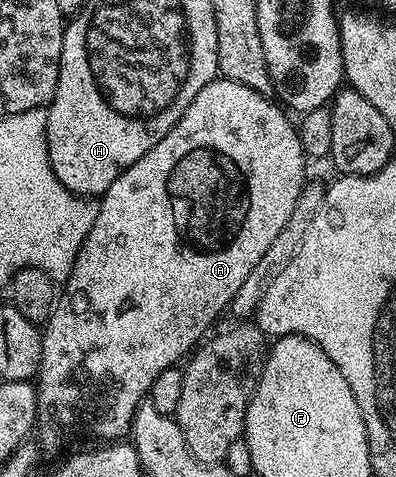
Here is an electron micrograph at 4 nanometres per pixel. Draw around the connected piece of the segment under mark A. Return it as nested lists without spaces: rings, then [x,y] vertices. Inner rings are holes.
[[[215,78],[202,87],[196,98],[192,98],[180,122],[176,122],[176,126],[172,126],[172,130],[168,130],[168,134],[164,134],[164,138],[160,138],[160,142],[156,142],[156,146],[152,146],[152,150],[144,154],[144,158],[132,162],[132,166],[128,166],[128,170],[124,170],[124,174],[120,174],[120,178],[116,178],[116,182],[108,186],[106,193],[97,201],[98,213],[80,246],[70,277],[61,285],[54,308],[41,329],[42,361],[36,377],[36,440],[43,453],[56,451],[62,444],[62,428],[74,428],[78,423],[87,424],[91,434],[99,436],[97,439],[102,442],[114,442],[125,437],[129,433],[134,412],[150,395],[150,387],[156,374],[175,367],[207,335],[206,328],[213,326],[214,319],[229,309],[232,298],[240,290],[240,286],[244,286],[244,278],[252,274],[252,266],[256,266],[256,262],[264,258],[264,250],[272,246],[276,234],[284,230],[284,222],[292,218],[292,210],[296,208],[296,202],[308,180],[308,157],[300,146],[297,127],[292,120],[290,124],[289,118],[291,119],[269,95],[252,90],[240,82]]]

